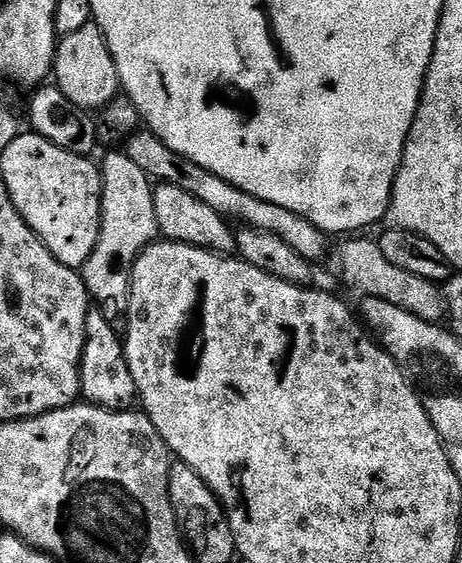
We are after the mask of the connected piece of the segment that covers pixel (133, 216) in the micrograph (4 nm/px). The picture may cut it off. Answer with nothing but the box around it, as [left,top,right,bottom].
[80,150,159,329]

